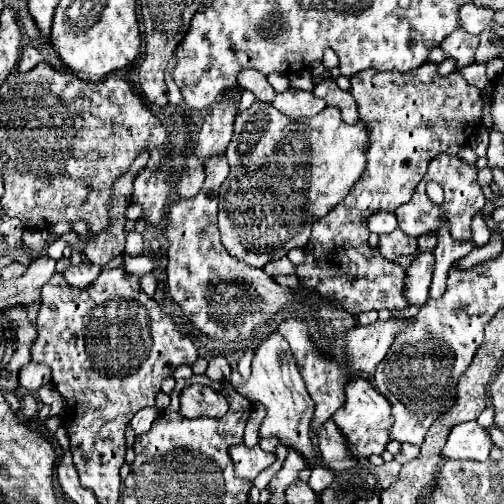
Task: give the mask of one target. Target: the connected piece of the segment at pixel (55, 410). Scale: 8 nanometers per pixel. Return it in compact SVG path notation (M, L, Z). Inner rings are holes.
M46 384L46 386L42 386L42 388L38 390L38 398L40 398L44 404L50 406L50 414L48 414L48 418L58 416L58 414L64 410L64 398L60 396L60 392L56 390L54 384Z

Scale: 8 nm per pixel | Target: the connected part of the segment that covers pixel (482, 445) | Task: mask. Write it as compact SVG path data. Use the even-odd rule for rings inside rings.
M478 422L468 424L456 424L452 432L448 434L446 446L444 446L444 458L448 460L488 460L492 448L492 440L488 432Z

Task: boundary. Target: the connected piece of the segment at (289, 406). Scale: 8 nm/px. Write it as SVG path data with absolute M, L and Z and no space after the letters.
M278 332L272 334L268 340L262 342L262 346L256 350L252 360L252 374L248 380L244 379L238 371L233 371L229 382L233 388L250 402L262 402L268 410L262 426L260 426L260 438L276 436L282 440L284 446L294 448L296 452L304 454L306 464L312 468L316 464L316 450L310 440L310 422L314 414L314 402L306 392L304 380L300 376L300 370L296 366L294 354Z

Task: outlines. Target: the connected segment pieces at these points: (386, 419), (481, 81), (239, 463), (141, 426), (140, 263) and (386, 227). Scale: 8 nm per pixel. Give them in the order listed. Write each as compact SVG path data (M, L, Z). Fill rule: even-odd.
M354 378L346 384L346 402L342 408L336 410L336 416L332 416L344 438L348 440L350 452L354 458L368 458L372 454L382 454L386 450L386 444L390 442L390 426L392 426L392 410L388 400L380 392L376 392L374 384L366 378Z
M470 64L470 66L462 68L460 74L468 80L468 84L478 86L480 90L486 88L486 84L488 84L488 78L486 78L486 64Z
M238 444L238 446L232 446L228 452L230 452L232 460L234 460L236 476L248 478L248 480L254 480L264 468L268 468L276 460L274 454L264 452L260 446L248 448L244 444Z
M144 408L130 420L130 426L134 428L136 434L144 434L144 432L150 430L156 416L158 416L158 408Z
M126 254L126 258L124 258L124 272L126 272L126 276L144 276L144 274L148 274L148 272L154 272L154 268L156 268L156 260L154 260L154 256L150 256L150 254L146 254L146 256L128 256Z
M376 212L366 220L366 226L374 234L386 234L398 228L398 220L394 212Z

